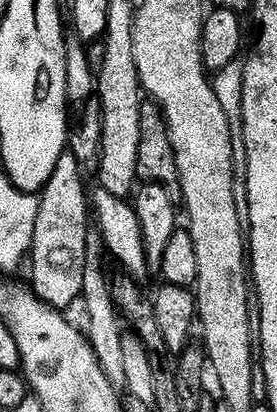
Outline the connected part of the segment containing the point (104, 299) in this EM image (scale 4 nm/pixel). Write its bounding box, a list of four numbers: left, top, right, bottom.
[81,224,124,391]

